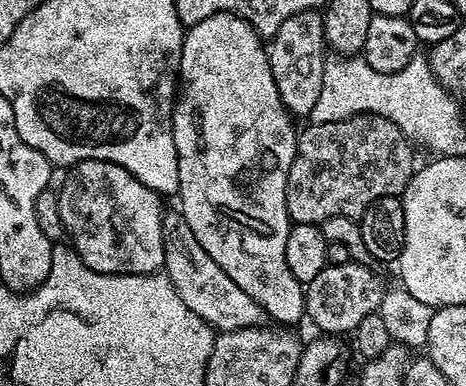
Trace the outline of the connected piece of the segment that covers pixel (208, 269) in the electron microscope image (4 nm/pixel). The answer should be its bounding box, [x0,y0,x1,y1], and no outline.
[163,211,263,333]

